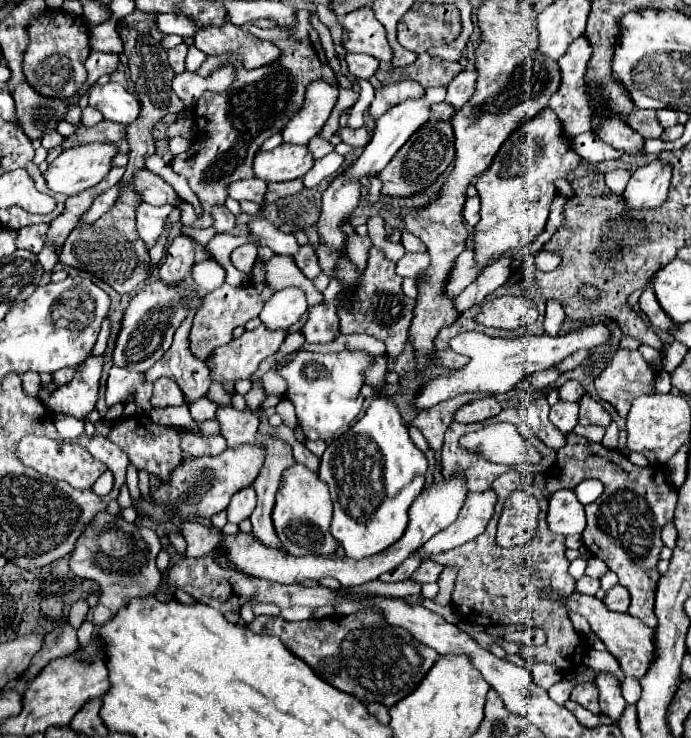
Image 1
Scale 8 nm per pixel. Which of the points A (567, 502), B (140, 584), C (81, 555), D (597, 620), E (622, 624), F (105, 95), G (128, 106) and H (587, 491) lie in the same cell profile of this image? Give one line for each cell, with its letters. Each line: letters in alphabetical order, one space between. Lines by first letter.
A
B C
D E
F G
H

